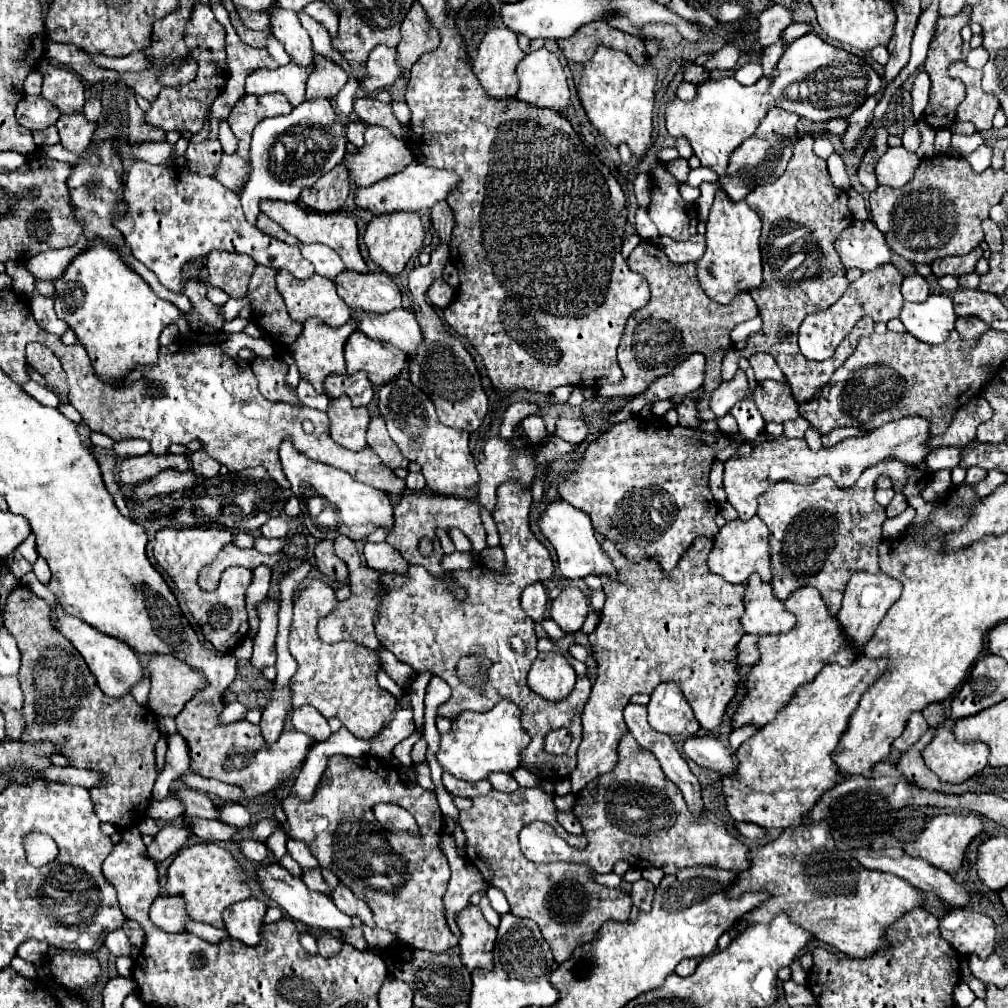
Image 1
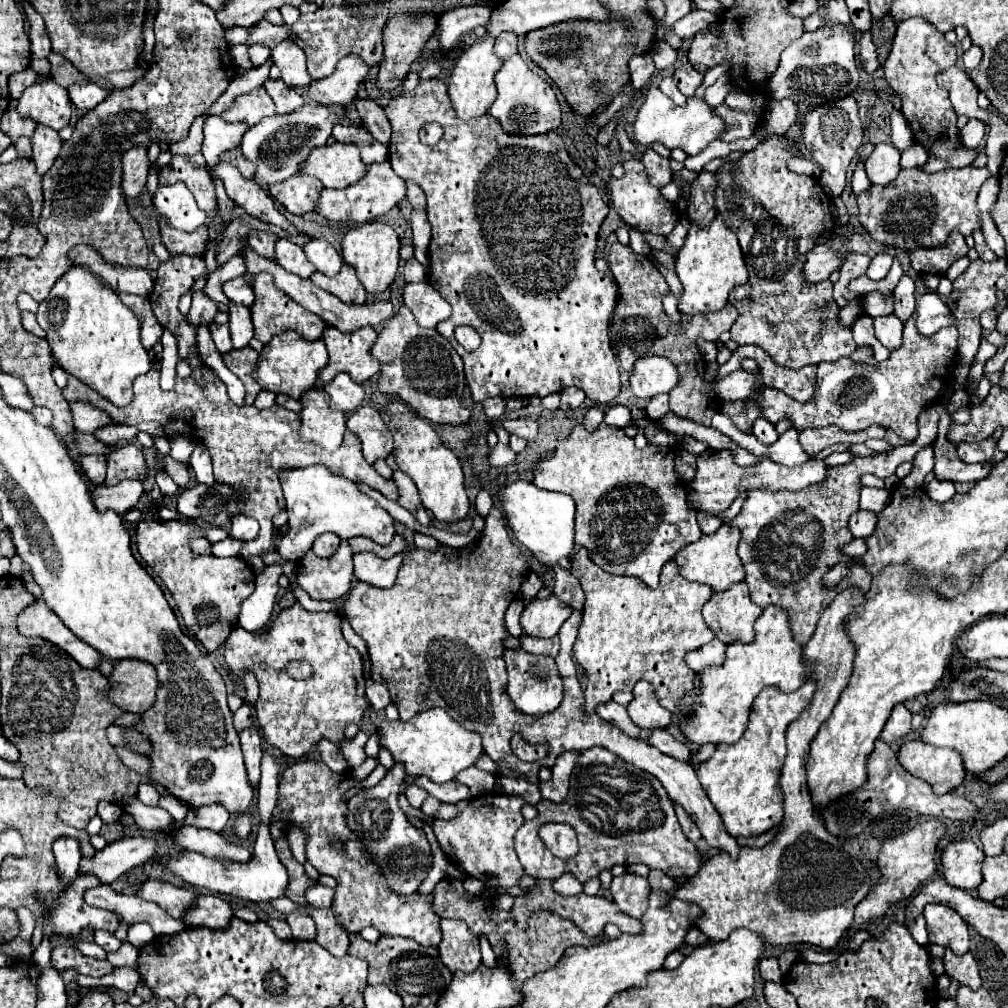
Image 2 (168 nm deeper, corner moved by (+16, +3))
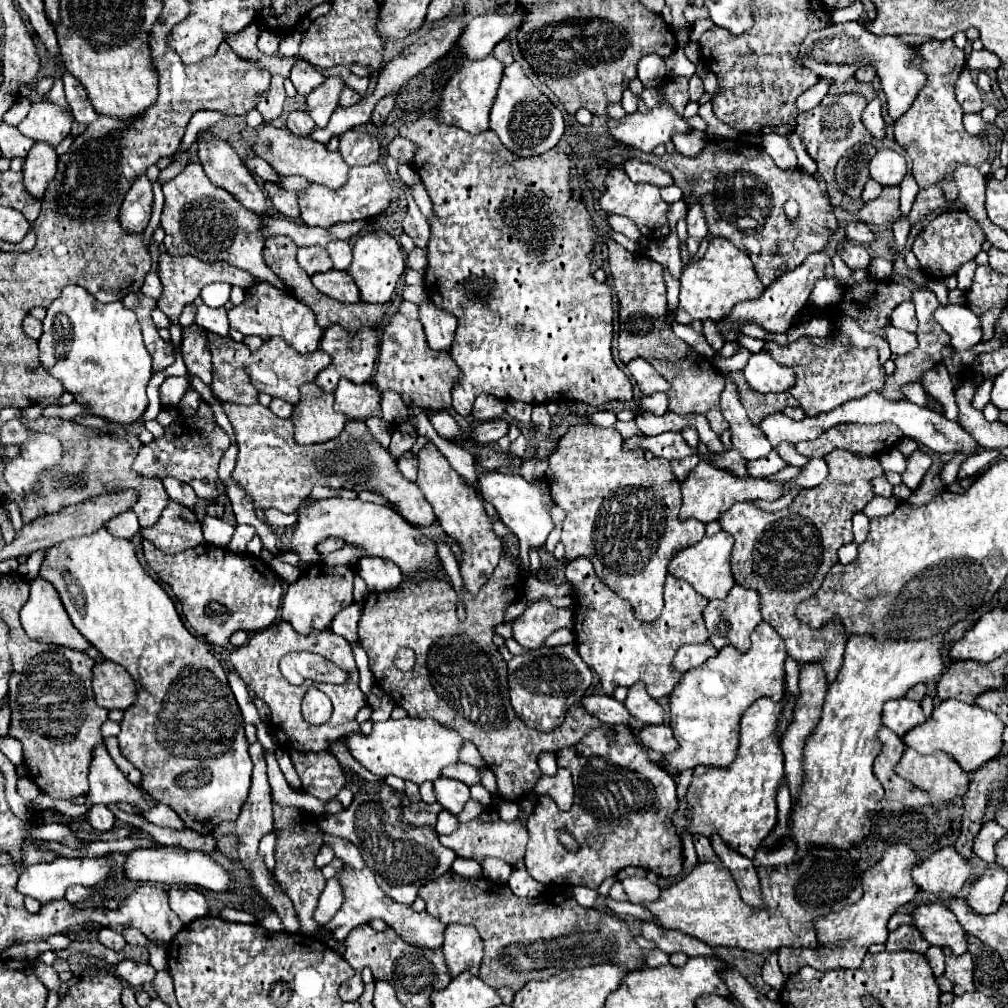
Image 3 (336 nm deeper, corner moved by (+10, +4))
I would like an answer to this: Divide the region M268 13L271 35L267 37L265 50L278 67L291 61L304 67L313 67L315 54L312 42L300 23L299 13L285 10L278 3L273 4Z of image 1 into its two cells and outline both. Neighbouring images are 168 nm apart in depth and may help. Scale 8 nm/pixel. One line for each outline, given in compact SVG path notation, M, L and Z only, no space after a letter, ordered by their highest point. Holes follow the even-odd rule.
M278 3L273 4L268 13L271 35L283 44L292 63L313 67L315 54L312 42L310 35L300 23L299 13L285 10Z
M269 35L269 37L267 37L265 50L268 51L271 58L276 61L278 67L284 66L291 62L290 56L288 55L288 52L286 52L283 44L281 44L281 42L276 39L274 35Z

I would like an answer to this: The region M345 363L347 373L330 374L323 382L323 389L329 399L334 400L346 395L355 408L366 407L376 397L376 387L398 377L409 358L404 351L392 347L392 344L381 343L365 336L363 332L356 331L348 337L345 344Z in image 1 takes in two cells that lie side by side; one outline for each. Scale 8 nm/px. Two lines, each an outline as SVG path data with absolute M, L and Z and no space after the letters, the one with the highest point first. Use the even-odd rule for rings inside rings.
M359 331L348 337L344 356L347 374L364 371L376 387L398 377L409 358L392 344L372 340Z
M364 371L355 374L330 374L323 382L323 389L329 399L346 395L355 408L366 407L376 397L376 386L368 380Z

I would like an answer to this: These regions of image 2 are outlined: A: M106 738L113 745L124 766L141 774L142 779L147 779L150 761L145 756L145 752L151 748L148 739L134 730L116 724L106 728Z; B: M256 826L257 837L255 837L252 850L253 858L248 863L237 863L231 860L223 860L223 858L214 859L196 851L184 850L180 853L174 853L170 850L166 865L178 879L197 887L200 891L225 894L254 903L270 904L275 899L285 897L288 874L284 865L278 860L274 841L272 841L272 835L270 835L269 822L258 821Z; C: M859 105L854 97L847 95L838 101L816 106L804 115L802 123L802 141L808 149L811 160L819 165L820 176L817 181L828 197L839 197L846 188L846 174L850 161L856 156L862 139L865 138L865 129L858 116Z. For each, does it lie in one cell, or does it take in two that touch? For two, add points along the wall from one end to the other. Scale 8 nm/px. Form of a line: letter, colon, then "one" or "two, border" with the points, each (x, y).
A: two, border (114, 747), (116, 745), (128, 747), (144, 754)
B: one
C: one

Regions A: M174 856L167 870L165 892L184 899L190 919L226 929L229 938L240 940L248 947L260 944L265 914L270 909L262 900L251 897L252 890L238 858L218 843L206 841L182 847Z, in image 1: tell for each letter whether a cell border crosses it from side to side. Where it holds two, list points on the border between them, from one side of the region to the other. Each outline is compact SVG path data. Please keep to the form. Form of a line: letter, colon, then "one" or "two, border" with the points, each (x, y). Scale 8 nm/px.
A: two, border (250, 897), (231, 903), (223, 911), (222, 919), (225, 928)

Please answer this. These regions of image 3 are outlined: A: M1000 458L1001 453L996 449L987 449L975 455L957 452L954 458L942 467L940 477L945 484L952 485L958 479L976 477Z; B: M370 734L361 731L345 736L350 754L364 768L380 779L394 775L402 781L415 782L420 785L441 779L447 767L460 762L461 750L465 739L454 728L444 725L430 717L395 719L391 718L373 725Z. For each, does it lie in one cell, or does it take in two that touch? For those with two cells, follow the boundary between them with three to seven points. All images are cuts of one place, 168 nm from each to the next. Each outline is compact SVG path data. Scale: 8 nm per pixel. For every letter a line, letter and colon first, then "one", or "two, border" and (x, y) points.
A: two, border (969, 455), (959, 466), (957, 479)
B: one

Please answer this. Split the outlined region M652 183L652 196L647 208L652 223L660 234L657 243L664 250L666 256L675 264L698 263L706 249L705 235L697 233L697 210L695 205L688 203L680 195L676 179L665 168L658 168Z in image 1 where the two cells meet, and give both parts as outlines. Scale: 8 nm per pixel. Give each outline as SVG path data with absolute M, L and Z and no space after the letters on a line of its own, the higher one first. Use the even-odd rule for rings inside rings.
M660 167L658 170L660 170L660 174L656 172L652 183L652 196L647 208L648 215L661 236L667 236L677 241L686 241L697 233L696 228L699 222L697 210L695 205L682 198L676 179L668 173L667 169Z
M696 233L686 241L677 241L667 236L658 237L657 243L666 256L675 264L698 263L706 249L705 235Z

